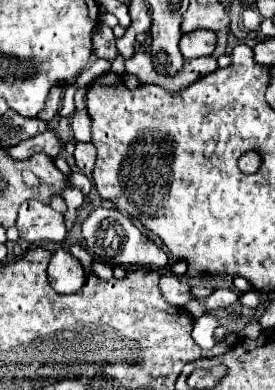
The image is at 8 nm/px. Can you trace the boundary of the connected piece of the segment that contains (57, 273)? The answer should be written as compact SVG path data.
M60 247L52 253L48 265L48 281L56 293L68 295L68 293L76 293L84 285L86 273L80 261L76 261L76 257L72 257L70 251Z

